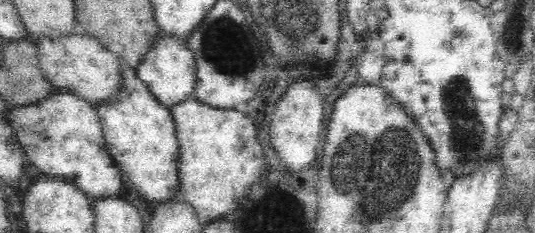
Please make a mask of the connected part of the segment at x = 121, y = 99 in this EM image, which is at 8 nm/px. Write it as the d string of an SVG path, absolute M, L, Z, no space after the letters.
M120 60L121 84L117 94L109 100L100 100L94 105L96 115L101 123L102 135L107 145L107 150L118 167L120 173L128 175L128 182L138 193L138 197L147 201L160 203L166 198L178 198L177 171L175 166L177 156L177 139L175 125L169 112L169 108L160 103L156 97L150 93L148 86L136 75L132 66L127 66Z

